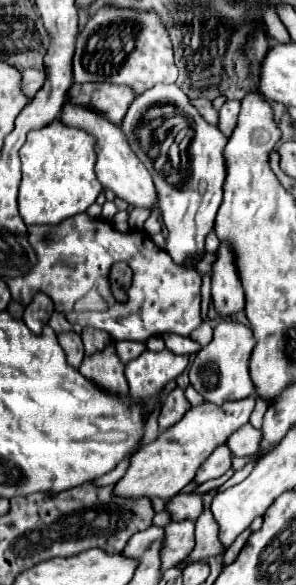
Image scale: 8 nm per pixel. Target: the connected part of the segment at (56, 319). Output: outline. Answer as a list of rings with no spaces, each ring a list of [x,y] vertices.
[[[54,310],[54,314],[50,316],[50,322],[48,322],[52,328],[54,328],[54,332],[58,334],[58,332],[66,332],[66,330],[70,330],[70,322],[66,320],[66,316],[64,314],[58,314],[56,310]]]

